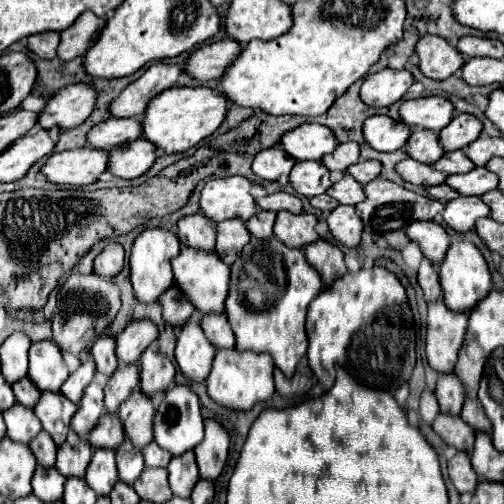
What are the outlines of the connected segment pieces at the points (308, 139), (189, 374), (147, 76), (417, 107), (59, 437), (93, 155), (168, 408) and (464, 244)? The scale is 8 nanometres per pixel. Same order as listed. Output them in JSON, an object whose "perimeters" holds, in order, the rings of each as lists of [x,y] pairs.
{"perimeters":[[[[302,124],[282,138],[282,146],[296,160],[322,160],[336,150],[338,140],[322,124]]],[[[196,312],[182,328],[178,334],[176,342],[176,356],[178,356],[178,366],[184,372],[184,376],[192,382],[204,382],[206,376],[210,374],[212,360],[218,348],[210,344],[202,332],[200,326],[202,314]]],[[[166,62],[152,64],[136,82],[132,82],[112,102],[112,106],[110,106],[112,116],[142,120],[148,102],[152,98],[156,98],[160,92],[172,88],[178,82],[178,78],[184,74],[186,74],[186,70],[180,64],[166,64]]],[[[426,96],[406,100],[400,106],[400,118],[408,126],[422,126],[426,130],[440,132],[454,118],[454,104],[444,96]]],[[[42,392],[38,404],[34,406],[34,412],[42,422],[42,428],[54,438],[56,444],[62,444],[66,440],[66,434],[70,430],[70,420],[76,410],[78,404],[70,402],[60,392]]],[[[84,146],[52,154],[44,164],[42,172],[54,184],[86,186],[96,182],[106,168],[108,168],[108,152]]],[[[176,384],[174,388],[168,388],[164,392],[164,400],[160,402],[154,418],[154,440],[160,448],[172,452],[174,456],[180,456],[186,450],[196,448],[204,438],[204,424],[200,414],[200,402],[198,396],[184,384]]],[[[458,240],[452,242],[446,258],[440,266],[440,284],[444,290],[444,302],[450,310],[458,310],[458,312],[470,312],[474,308],[474,304],[478,304],[478,300],[486,298],[488,292],[492,290],[492,274],[488,268],[486,258],[482,256],[482,252],[468,240]]]]}

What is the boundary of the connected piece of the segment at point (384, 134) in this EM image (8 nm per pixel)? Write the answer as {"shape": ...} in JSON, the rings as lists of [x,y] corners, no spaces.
{"shape":[[[370,116],[364,124],[366,142],[380,152],[394,152],[406,146],[410,128],[404,122],[392,120],[390,116]]]}

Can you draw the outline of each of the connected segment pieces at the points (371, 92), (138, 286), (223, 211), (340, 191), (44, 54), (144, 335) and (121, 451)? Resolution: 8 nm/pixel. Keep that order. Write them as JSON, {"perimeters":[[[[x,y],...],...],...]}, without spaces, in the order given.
{"perimeters":[[[[384,68],[376,74],[370,74],[362,88],[360,96],[366,104],[370,106],[392,106],[398,102],[408,88],[414,84],[414,76],[408,70],[394,70],[394,68]]],[[[146,228],[144,232],[140,232],[140,236],[134,240],[132,254],[130,254],[130,280],[134,286],[134,294],[140,302],[144,304],[156,302],[162,296],[162,292],[174,284],[170,260],[178,256],[178,252],[180,252],[180,240],[170,230]]],[[[226,176],[210,180],[200,196],[202,214],[212,218],[214,222],[230,218],[242,218],[244,222],[250,220],[258,212],[250,188],[252,182],[244,176]]],[[[344,174],[344,178],[340,182],[332,184],[330,190],[328,190],[328,194],[332,198],[336,198],[340,204],[352,204],[352,206],[356,206],[362,200],[366,200],[362,184],[358,184],[350,174]]],[[[40,32],[38,36],[28,36],[28,48],[40,58],[56,58],[56,48],[60,44],[58,32]]],[[[132,320],[116,336],[116,356],[124,362],[138,362],[142,352],[158,338],[158,326],[152,320]]],[[[124,440],[116,450],[116,464],[118,464],[118,476],[126,484],[134,484],[134,480],[144,470],[144,456],[142,450],[136,448],[130,440]]]]}

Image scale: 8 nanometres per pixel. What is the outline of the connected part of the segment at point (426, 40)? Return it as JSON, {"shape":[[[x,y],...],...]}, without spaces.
{"shape":[[[422,36],[416,44],[416,52],[420,56],[422,74],[432,80],[446,80],[464,66],[464,56],[458,48],[440,36]]]}

